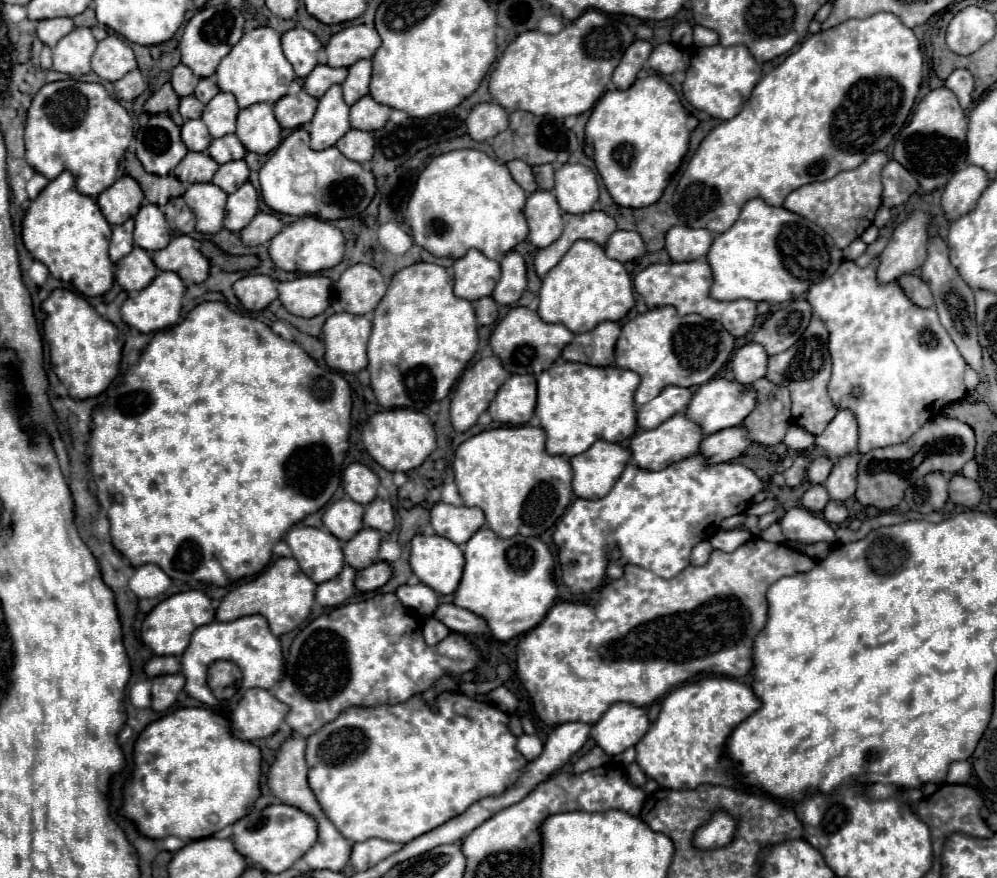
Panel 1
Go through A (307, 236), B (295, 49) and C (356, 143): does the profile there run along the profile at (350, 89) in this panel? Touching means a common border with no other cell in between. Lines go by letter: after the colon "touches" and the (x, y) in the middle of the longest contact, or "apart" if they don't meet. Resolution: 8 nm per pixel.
A: apart
B: apart
C: apart

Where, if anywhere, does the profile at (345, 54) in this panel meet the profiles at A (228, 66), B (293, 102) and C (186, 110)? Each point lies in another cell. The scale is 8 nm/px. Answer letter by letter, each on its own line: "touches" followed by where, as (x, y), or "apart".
A: apart
B: apart
C: apart

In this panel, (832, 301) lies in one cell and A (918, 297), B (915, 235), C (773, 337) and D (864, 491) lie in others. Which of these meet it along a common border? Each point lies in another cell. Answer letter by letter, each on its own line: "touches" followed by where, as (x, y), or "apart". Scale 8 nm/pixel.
A: touches (911, 300)
B: touches (876, 277)
C: touches (810, 304)
D: touches (885, 447)

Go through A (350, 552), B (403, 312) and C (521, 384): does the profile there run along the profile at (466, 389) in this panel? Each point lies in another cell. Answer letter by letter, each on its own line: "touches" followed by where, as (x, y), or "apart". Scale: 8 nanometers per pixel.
A: apart
B: touches (456, 382)
C: touches (496, 393)

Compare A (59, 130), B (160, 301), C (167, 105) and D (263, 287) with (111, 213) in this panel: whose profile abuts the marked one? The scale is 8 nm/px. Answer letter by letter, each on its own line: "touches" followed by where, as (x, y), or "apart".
A: touches (109, 186)
B: apart
C: apart
D: apart

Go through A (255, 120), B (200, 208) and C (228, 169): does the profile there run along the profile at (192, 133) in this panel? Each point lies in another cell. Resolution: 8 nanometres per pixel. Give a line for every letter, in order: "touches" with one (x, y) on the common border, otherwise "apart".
A: apart
B: apart
C: apart

